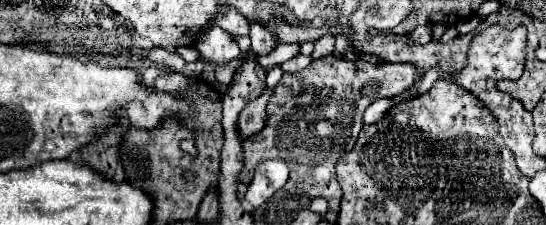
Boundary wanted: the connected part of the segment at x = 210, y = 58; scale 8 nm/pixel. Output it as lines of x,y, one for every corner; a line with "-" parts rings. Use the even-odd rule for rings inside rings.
216,25
206,27
206,31
198,39
196,47
198,47
202,61
204,61
202,79
208,83
216,81
216,67
228,65
230,61
240,57
238,45
232,41
232,37
224,29
220,29

